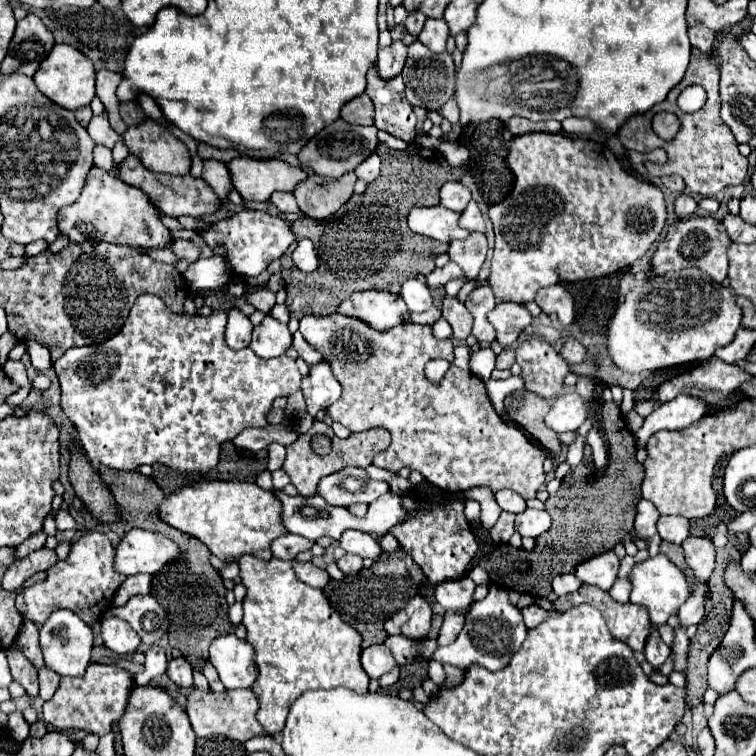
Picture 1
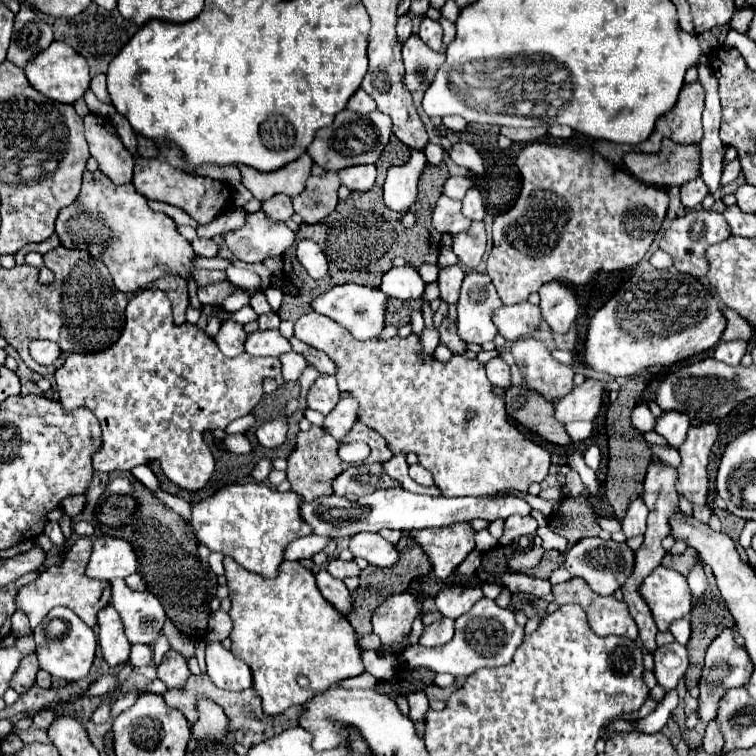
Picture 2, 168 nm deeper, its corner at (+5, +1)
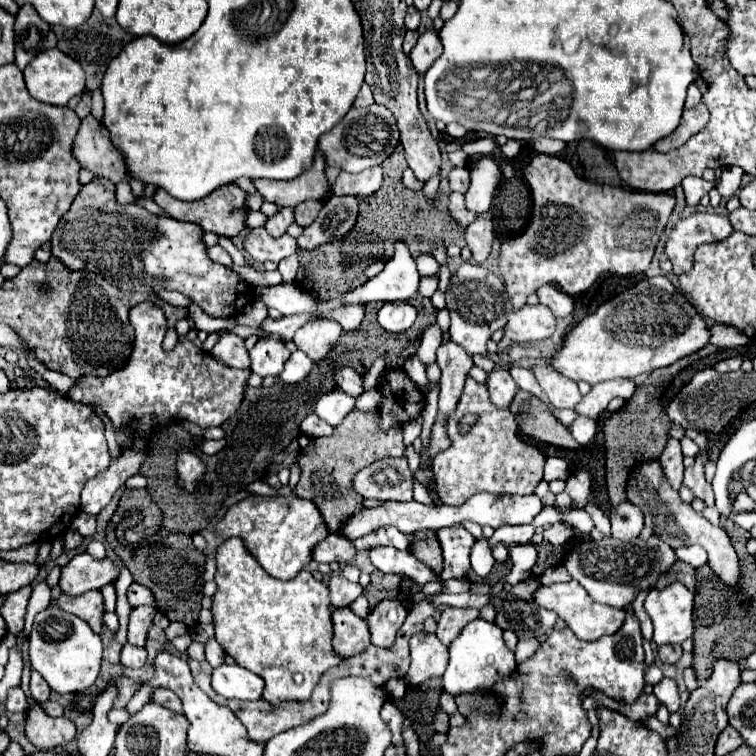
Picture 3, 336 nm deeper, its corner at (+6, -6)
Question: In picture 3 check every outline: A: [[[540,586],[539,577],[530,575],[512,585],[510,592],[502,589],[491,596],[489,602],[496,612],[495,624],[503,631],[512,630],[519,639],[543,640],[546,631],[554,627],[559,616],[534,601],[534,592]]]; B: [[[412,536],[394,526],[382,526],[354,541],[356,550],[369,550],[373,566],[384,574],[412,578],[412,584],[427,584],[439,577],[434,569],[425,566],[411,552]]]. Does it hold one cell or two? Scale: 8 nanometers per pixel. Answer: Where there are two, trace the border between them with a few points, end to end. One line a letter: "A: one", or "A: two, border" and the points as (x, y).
A: one
B: two, border (369, 550), (381, 545), (389, 545), (397, 549), (408, 549), (410, 551)

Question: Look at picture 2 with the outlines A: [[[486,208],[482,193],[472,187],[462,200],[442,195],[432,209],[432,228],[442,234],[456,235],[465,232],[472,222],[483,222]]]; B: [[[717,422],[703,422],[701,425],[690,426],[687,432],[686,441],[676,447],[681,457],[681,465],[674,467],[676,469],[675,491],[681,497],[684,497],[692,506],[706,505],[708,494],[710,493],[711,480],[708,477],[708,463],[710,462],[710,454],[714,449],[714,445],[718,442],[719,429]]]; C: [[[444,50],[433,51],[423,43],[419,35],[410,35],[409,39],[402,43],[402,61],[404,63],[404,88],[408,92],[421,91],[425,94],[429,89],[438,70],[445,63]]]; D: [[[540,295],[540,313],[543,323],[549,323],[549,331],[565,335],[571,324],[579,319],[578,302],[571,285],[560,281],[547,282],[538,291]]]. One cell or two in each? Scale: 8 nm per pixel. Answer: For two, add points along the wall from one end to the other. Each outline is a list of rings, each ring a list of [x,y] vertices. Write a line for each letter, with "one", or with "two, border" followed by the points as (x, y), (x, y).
A: two, border (462, 200), (461, 213), (471, 222)
B: one
C: one
D: one

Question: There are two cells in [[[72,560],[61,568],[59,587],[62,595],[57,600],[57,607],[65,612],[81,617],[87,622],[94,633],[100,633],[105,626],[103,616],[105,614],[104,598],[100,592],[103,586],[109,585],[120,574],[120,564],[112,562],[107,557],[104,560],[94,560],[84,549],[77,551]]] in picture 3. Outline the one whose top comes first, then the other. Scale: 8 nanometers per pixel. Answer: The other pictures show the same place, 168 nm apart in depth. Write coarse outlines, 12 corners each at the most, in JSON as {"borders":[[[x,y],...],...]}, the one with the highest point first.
{"borders":[[[84,549],[61,568],[67,596],[100,591],[120,574],[107,557],[94,560]],[[98,590],[81,596],[62,593],[57,607],[81,617],[94,633],[105,626],[105,603]]]}

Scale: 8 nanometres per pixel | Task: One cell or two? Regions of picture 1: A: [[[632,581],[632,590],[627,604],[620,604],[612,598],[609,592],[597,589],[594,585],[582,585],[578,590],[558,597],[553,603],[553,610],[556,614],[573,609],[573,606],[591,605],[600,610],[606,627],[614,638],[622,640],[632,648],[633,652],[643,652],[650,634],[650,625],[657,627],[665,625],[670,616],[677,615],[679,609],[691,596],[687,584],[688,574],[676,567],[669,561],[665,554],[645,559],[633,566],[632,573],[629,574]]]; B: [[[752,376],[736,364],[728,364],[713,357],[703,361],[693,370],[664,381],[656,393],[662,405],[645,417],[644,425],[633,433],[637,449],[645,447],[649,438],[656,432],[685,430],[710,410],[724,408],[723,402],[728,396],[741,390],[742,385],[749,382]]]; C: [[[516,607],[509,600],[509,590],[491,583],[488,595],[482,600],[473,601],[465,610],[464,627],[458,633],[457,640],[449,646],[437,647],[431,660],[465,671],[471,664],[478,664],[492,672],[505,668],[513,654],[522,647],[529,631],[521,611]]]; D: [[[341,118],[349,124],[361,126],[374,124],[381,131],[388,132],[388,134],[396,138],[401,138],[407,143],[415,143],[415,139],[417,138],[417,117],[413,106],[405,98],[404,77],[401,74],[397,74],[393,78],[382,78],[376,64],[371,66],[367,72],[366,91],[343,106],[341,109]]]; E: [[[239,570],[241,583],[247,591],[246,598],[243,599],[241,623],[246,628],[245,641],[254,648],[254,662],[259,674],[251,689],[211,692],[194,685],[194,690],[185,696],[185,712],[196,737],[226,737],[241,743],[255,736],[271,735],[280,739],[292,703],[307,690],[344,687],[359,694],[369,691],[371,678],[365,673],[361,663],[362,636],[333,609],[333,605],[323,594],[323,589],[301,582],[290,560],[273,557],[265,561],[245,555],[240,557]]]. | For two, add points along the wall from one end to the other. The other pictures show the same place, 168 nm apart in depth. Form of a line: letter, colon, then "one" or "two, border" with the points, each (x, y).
A: two, border (630, 602), (643, 607), (651, 624)
B: two, border (662, 403), (680, 393), (686, 393), (703, 399), (710, 409)
C: one
D: two, border (365, 91), (374, 108), (374, 123)
E: two, border (251, 689), (258, 701), (256, 719), (267, 734)

